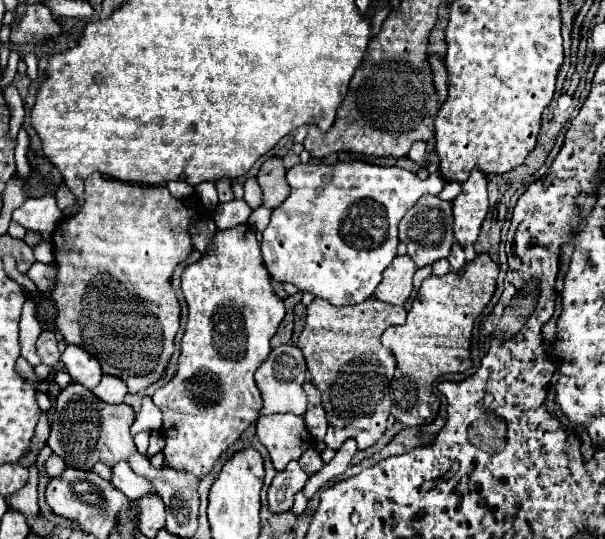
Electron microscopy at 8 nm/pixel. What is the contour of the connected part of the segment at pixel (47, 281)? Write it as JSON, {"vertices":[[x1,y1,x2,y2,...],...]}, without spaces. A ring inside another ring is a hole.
{"vertices":[[35,263,27,275,34,283,37,283,37,287,43,293,51,293,55,287,55,281,57,281,57,267,55,267,55,263]]}

